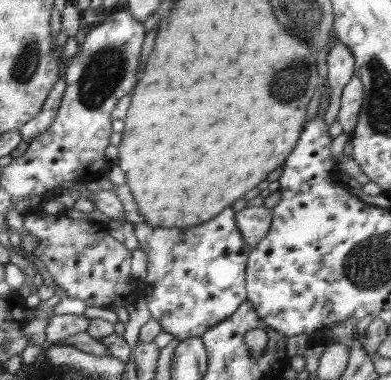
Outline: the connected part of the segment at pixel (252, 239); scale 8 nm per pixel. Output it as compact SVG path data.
M263 205L247 206L245 209L236 212L237 225L239 225L242 237L251 251L266 236L272 219L272 210Z

